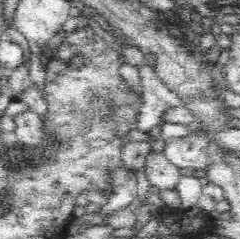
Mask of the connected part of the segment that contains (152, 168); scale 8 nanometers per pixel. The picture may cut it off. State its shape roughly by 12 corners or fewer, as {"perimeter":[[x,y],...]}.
{"perimeter":[[151,149],[144,177],[160,190],[175,189],[181,174],[165,154]]}

